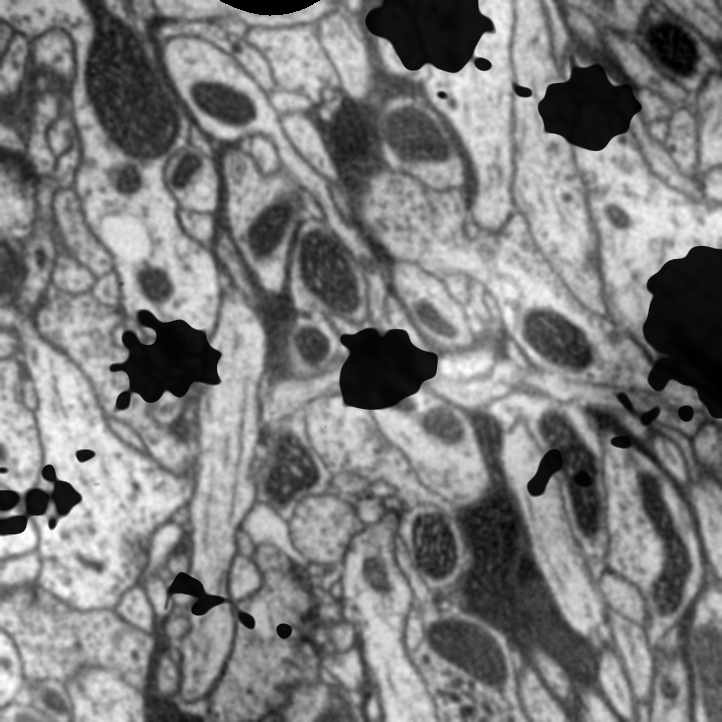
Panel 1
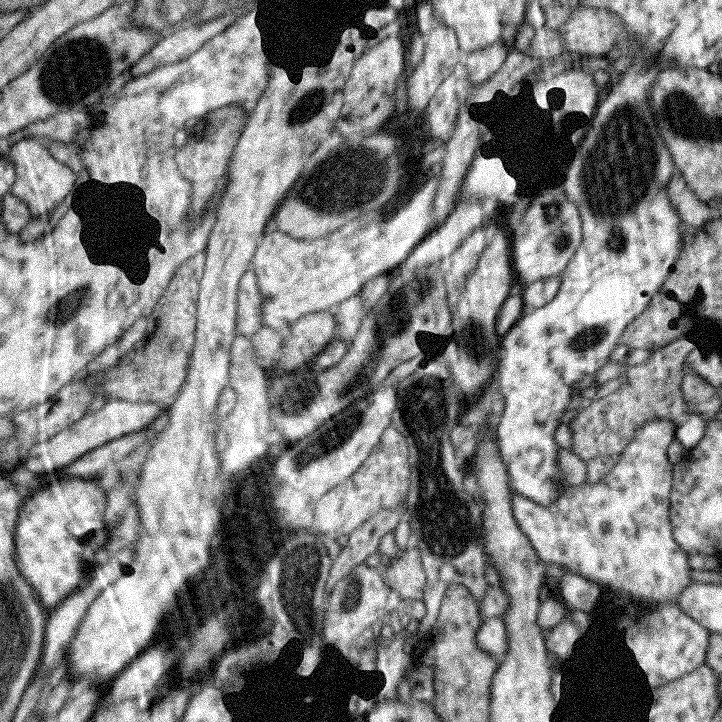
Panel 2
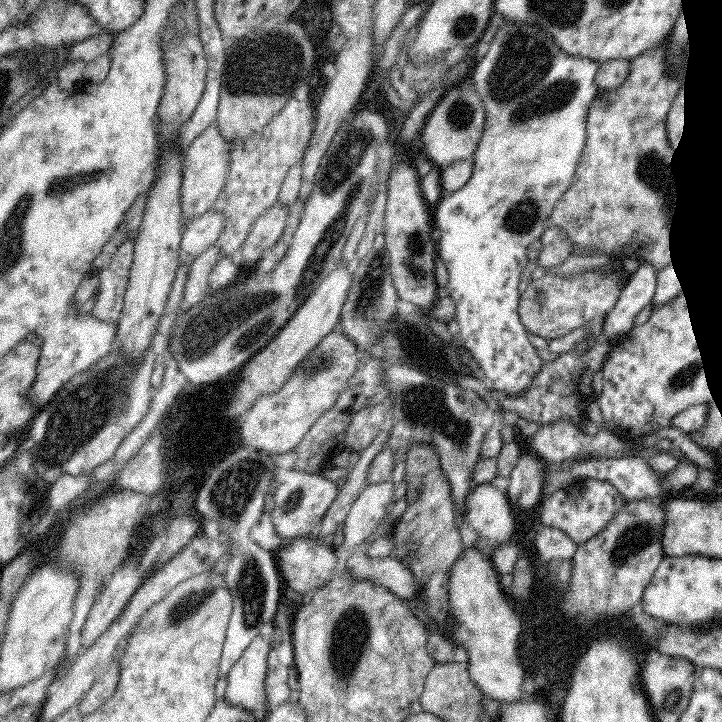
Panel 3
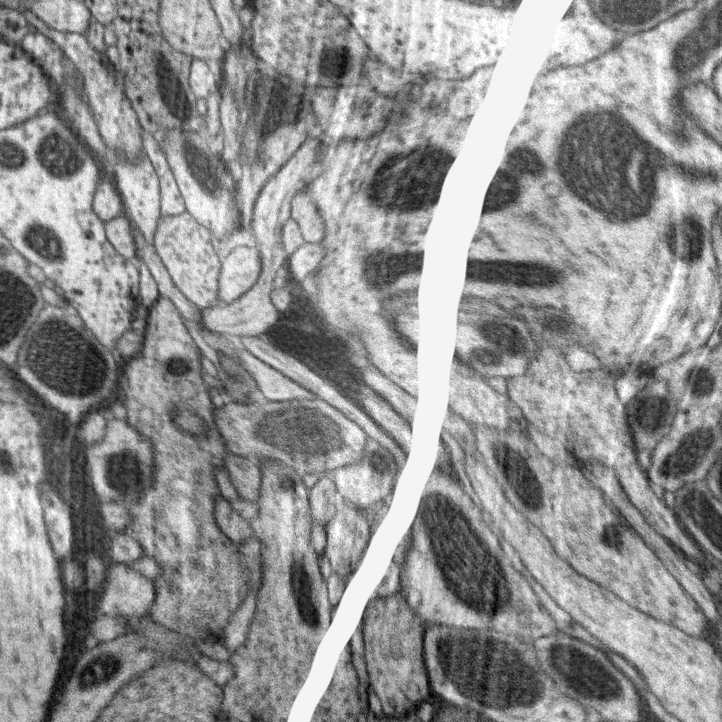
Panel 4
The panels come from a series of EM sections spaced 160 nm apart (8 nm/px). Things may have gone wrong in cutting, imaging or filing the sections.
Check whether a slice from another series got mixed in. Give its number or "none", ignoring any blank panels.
none

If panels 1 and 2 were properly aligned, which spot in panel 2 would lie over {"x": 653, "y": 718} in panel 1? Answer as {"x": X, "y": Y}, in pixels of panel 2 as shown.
{"x": 60, "y": 701}

